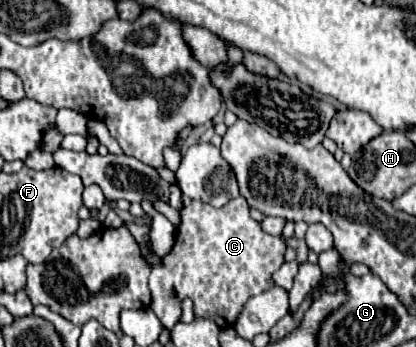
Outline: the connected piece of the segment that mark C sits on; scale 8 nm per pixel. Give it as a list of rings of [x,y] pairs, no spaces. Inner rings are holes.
[[[236,197],[218,209],[202,201],[188,201],[180,215],[182,225],[174,247],[164,257],[164,265],[156,265],[150,273],[150,309],[166,329],[172,329],[180,319],[182,299],[190,297],[196,317],[212,319],[220,327],[232,327],[242,305],[252,295],[272,287],[270,275],[284,263],[286,245],[282,237],[262,233],[258,221],[250,219],[244,197]],[[172,289],[178,297],[170,295]]]

